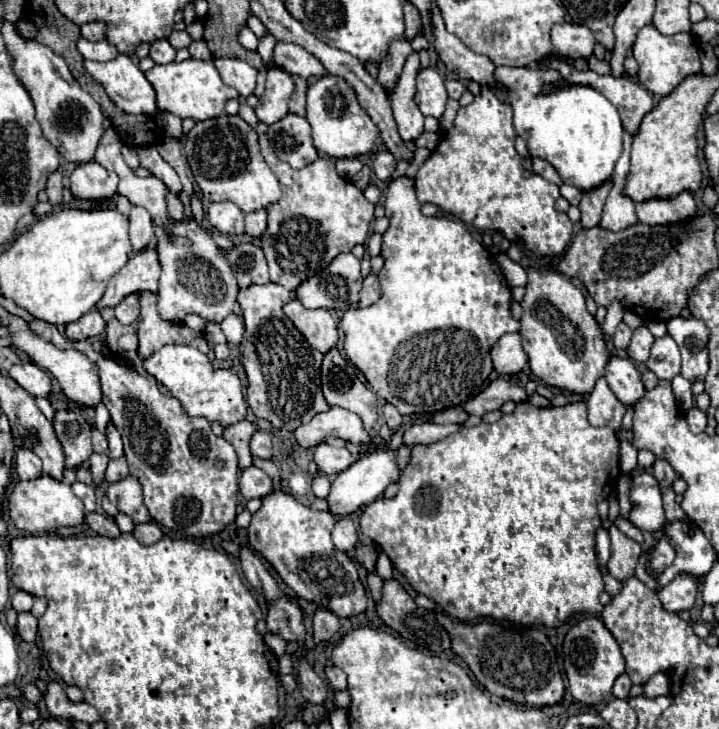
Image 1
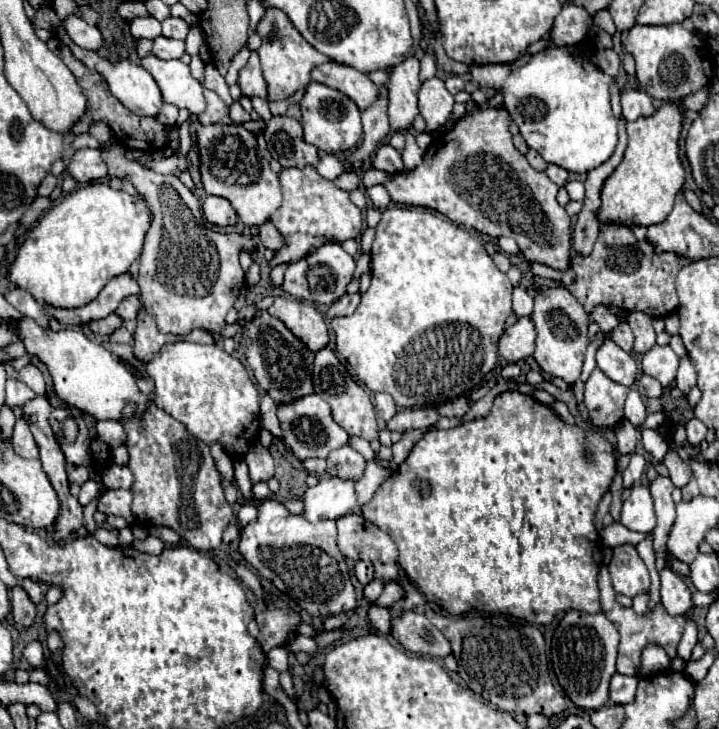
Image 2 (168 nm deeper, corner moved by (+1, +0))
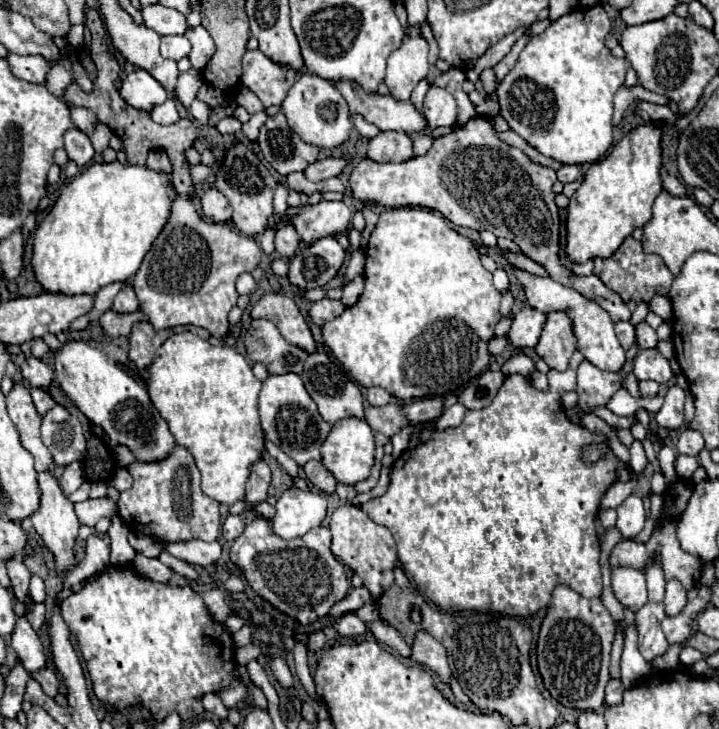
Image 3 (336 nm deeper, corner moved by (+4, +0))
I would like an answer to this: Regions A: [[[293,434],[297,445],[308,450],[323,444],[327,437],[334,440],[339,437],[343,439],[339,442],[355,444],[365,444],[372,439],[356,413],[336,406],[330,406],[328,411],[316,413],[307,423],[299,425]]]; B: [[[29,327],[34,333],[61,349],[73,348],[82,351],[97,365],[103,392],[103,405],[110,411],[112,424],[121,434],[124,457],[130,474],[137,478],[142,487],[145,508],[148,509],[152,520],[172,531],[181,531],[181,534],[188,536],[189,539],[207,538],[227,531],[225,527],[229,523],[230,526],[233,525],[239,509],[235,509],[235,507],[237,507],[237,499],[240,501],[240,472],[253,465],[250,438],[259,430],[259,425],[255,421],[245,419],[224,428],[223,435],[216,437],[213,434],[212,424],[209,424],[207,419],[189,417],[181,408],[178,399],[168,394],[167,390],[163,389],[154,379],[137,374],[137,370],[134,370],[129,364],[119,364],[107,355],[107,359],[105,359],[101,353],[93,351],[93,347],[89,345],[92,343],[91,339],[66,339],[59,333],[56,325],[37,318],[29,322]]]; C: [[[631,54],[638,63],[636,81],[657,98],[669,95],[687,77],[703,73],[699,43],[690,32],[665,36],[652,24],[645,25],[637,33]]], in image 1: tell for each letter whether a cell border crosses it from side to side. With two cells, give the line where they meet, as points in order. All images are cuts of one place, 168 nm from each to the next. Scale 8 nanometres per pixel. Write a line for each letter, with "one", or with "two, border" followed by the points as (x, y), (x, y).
A: one
B: two, border (221, 436), (234, 448), (240, 471)
C: one

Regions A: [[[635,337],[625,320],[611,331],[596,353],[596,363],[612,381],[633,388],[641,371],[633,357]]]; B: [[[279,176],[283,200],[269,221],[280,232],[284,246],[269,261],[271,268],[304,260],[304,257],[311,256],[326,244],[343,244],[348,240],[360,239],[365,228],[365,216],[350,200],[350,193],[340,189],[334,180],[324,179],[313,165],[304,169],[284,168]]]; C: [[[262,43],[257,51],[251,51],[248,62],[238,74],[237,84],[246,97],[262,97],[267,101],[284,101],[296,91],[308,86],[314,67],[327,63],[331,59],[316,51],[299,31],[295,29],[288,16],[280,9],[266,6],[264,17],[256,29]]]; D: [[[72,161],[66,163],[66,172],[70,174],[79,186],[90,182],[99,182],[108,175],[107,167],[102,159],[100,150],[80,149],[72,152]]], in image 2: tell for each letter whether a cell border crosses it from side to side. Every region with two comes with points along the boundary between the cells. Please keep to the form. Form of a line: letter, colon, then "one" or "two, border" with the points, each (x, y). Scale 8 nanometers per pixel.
A: two, border (609, 338), (622, 349), (632, 354)
B: one
C: two, border (257, 51), (261, 73), (266, 86), (267, 98)
D: one

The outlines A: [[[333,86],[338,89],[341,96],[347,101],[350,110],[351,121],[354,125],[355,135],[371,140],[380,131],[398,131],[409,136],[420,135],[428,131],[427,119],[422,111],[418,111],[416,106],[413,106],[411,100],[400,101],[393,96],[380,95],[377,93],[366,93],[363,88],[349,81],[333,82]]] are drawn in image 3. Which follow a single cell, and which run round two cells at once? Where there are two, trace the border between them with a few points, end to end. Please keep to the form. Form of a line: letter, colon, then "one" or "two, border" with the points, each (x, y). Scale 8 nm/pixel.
A: two, border (350, 114), (359, 113), (368, 122), (372, 122), (380, 129)

